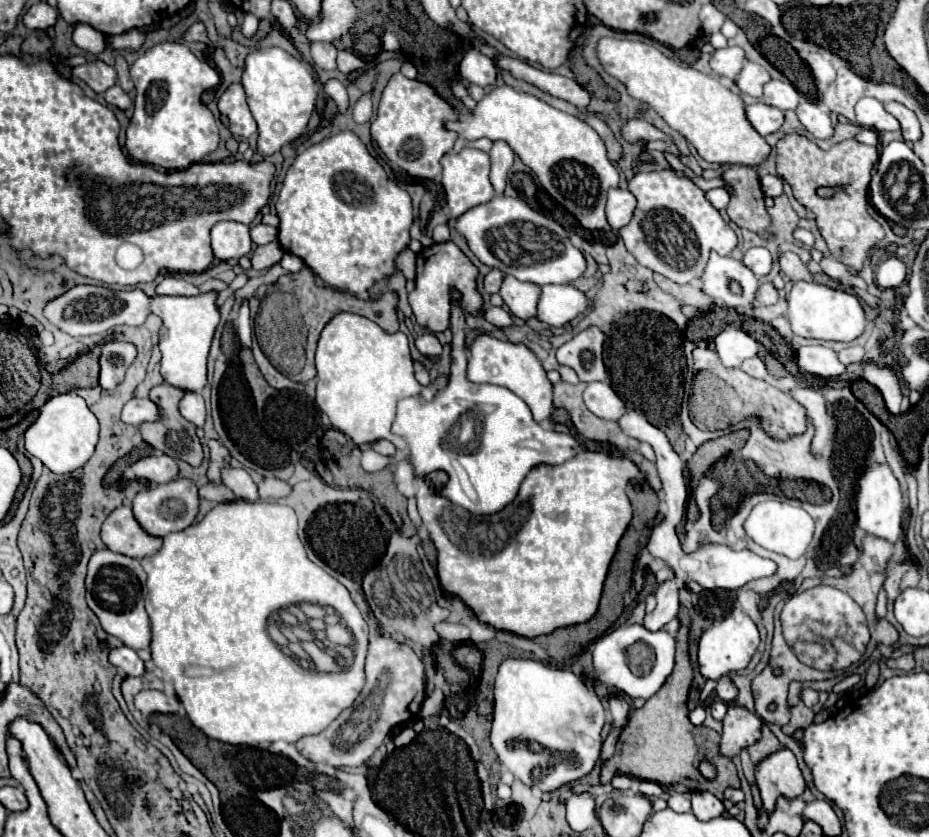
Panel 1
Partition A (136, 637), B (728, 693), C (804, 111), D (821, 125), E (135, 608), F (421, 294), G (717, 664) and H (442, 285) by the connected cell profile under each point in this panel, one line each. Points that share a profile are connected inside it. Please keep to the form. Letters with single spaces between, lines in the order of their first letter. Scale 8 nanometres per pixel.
A E
B
C D
F H
G

